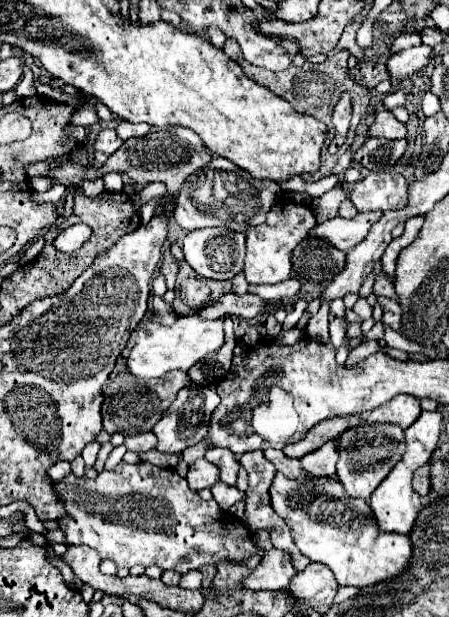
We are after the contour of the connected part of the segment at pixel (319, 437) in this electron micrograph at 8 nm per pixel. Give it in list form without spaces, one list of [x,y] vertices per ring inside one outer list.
[[[346,416],[346,418],[330,418],[330,420],[324,420],[322,424],[316,424],[306,434],[304,440],[286,446],[284,448],[284,454],[288,458],[302,458],[308,452],[314,452],[316,448],[320,448],[322,444],[326,444],[328,440],[338,438],[346,428],[352,428],[356,424],[360,424],[360,416]]]

